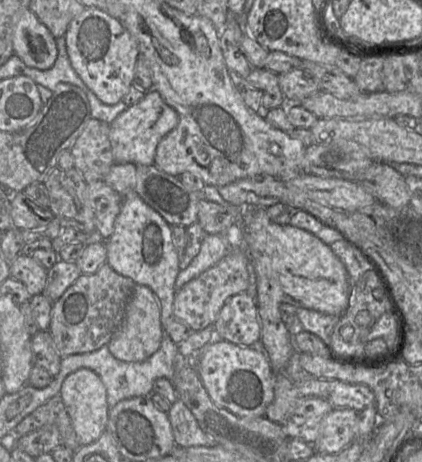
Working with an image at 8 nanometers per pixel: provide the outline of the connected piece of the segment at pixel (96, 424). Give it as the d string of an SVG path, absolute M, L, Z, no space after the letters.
M82 368L68 375L58 395L64 403L77 439L82 446L93 443L106 431L110 407L107 403L106 388L94 371Z

